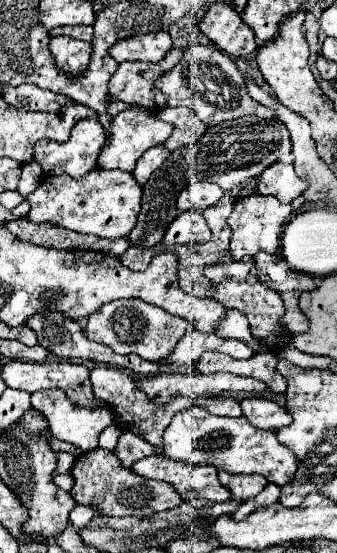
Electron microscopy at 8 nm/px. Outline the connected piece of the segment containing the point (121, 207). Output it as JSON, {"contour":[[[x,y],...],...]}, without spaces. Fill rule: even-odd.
{"contour":[[[94,168],[88,176],[82,176],[78,180],[64,176],[64,174],[62,176],[46,176],[44,182],[32,194],[28,194],[28,202],[30,202],[28,220],[34,224],[48,222],[54,226],[62,226],[62,228],[76,230],[82,234],[94,234],[100,238],[124,238],[134,228],[138,212],[140,212],[140,184],[128,172]]]}

